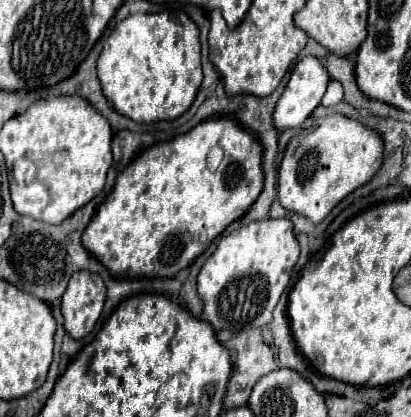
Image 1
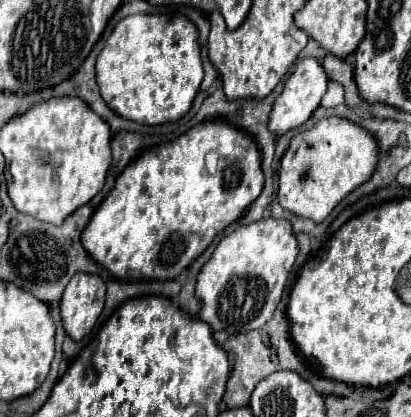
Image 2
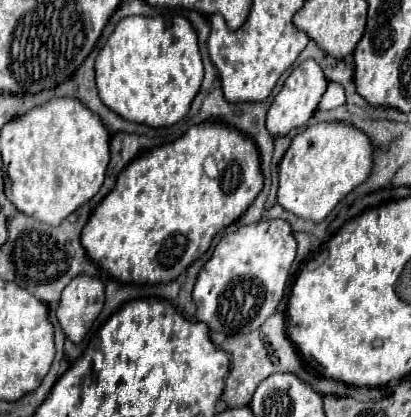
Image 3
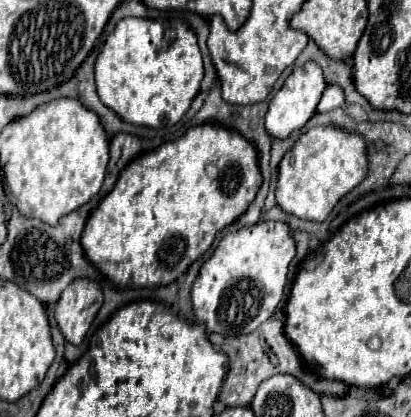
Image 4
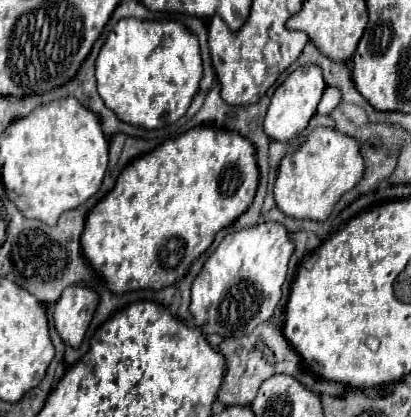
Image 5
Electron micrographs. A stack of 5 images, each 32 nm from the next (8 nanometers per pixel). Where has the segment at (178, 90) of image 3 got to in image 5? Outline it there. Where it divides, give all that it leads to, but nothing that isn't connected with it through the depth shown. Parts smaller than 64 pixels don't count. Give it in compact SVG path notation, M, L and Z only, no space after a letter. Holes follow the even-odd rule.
M122 18L96 58L98 94L122 120L142 128L162 128L182 118L198 92L202 58L198 38L180 22Z

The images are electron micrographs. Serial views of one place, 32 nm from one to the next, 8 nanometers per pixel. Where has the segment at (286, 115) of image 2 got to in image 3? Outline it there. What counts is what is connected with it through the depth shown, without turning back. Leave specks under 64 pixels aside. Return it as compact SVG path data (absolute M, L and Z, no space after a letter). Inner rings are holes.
M304 60L300 66L296 66L292 70L292 74L288 76L288 80L284 82L284 88L280 90L280 94L274 98L268 118L266 118L266 128L272 136L284 136L294 128L300 128L308 122L308 118L316 112L318 102L322 98L322 94L326 92L328 80L324 76L324 70L320 68L320 64L316 64L314 60Z

